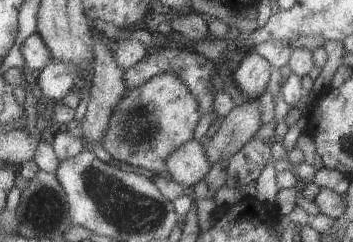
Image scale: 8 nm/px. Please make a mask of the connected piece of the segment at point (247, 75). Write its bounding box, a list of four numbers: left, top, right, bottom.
[235,50,273,99]

